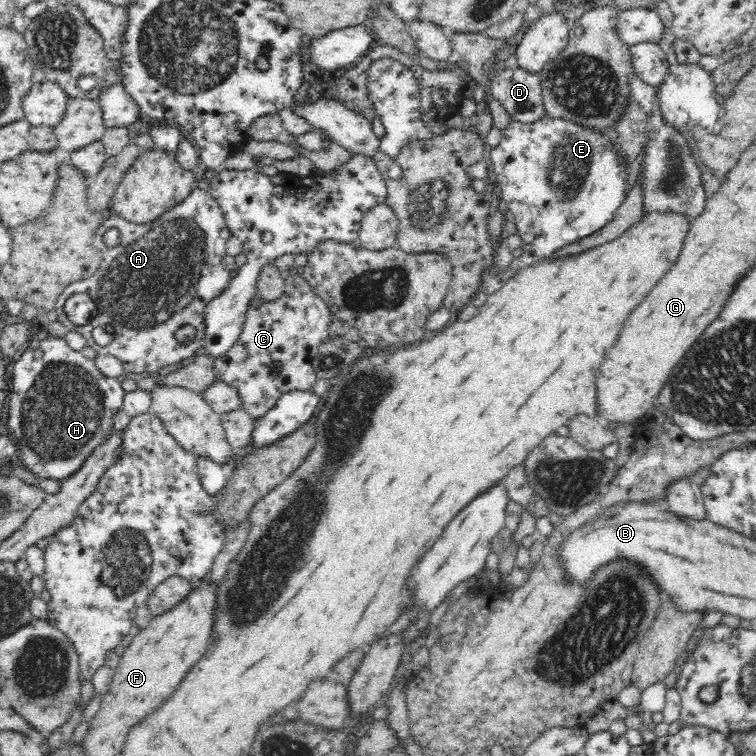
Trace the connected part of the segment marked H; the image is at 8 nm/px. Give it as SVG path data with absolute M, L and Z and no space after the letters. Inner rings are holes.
M42 325L39 326L38 332L36 332L32 337L31 341L27 346L27 350L21 355L21 358L12 363L14 370L12 370L12 393L10 397L9 404L9 417L8 417L8 433L10 436L14 436L17 446L18 446L18 459L22 461L25 465L26 471L32 473L36 477L42 479L54 479L60 480L70 476L74 471L77 471L81 467L81 464L86 460L86 457L100 444L103 443L105 439L104 434L107 433L108 428L110 428L111 416L121 408L123 405L123 400L125 392L120 387L120 379L114 377L104 376L93 363L93 360L84 357L81 352L76 352L72 350L64 341L62 337L57 337L55 335L50 335L48 331L44 329Z

